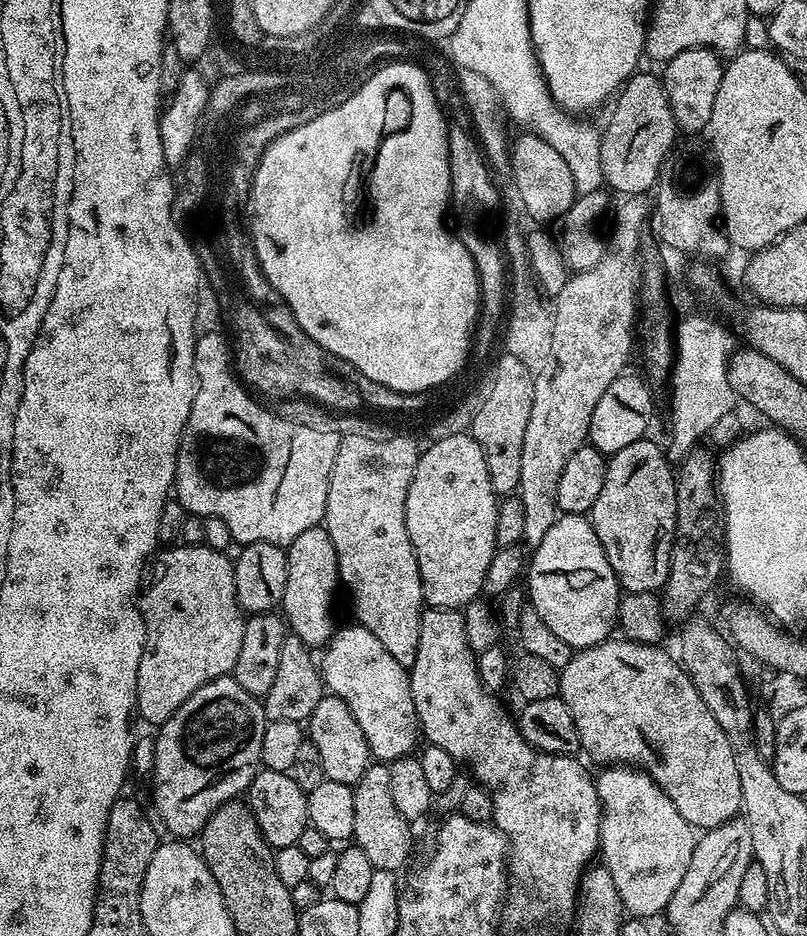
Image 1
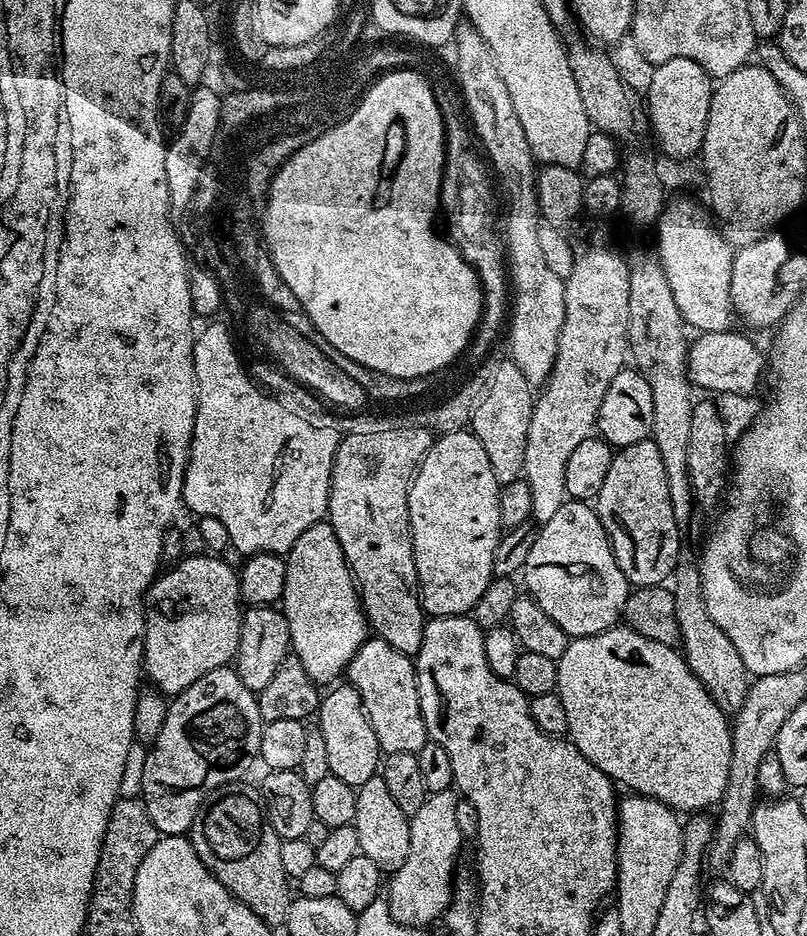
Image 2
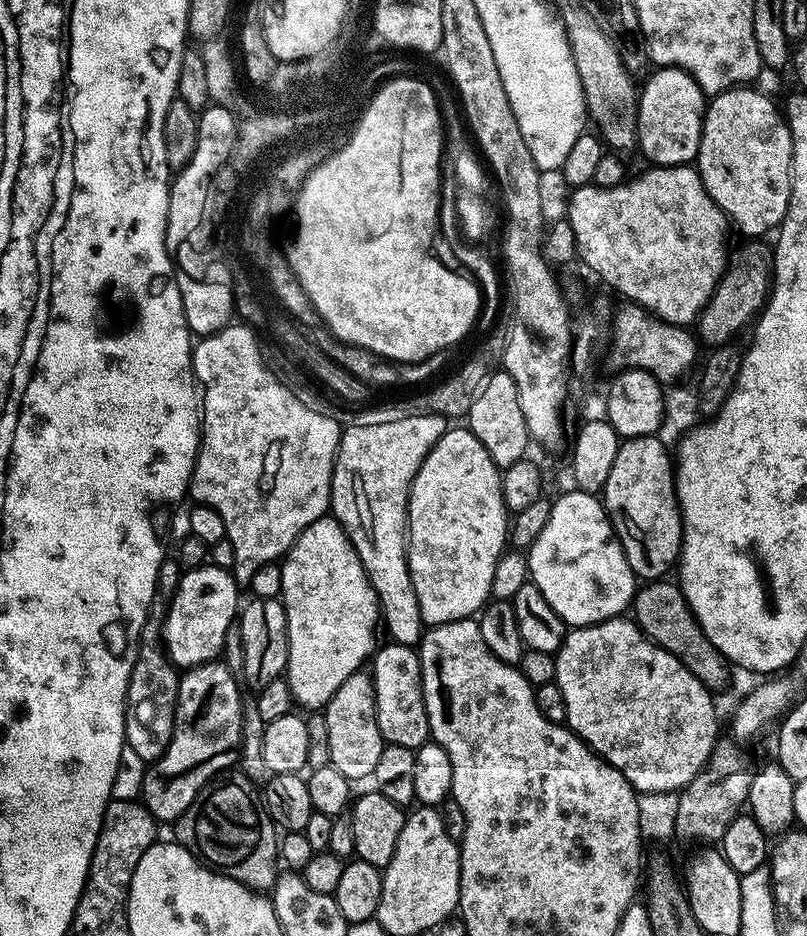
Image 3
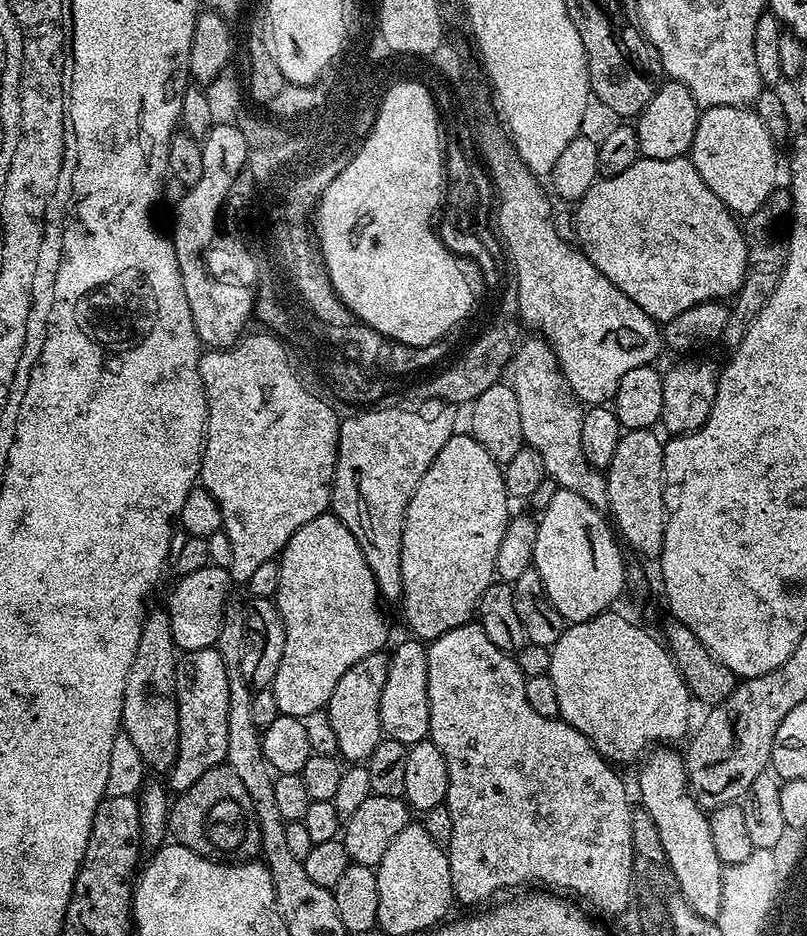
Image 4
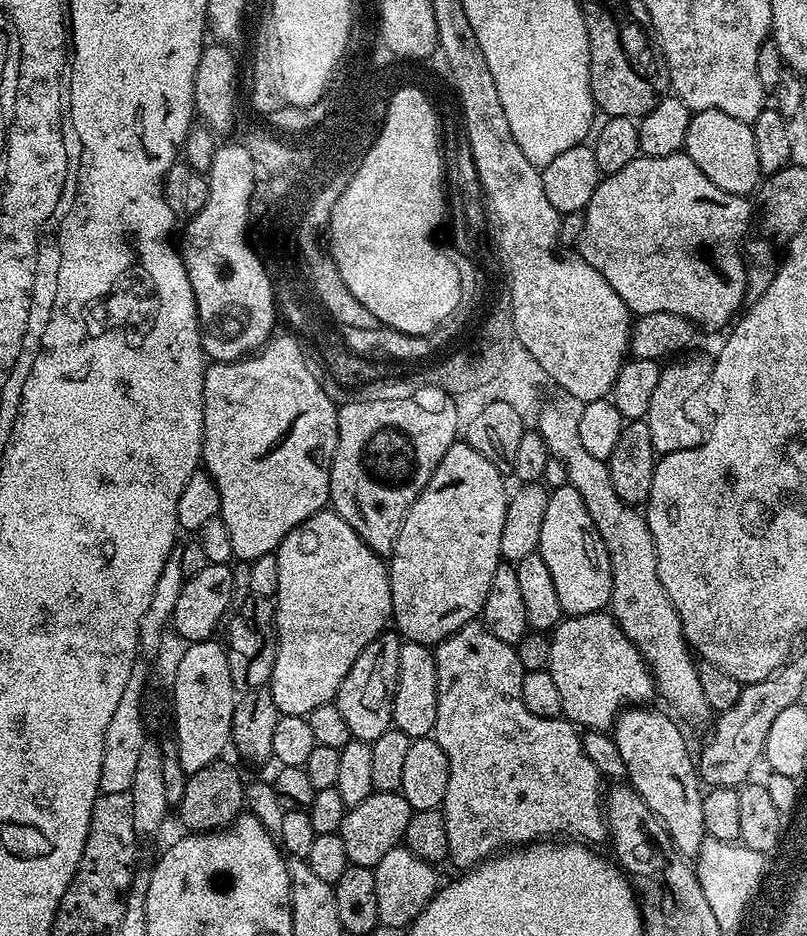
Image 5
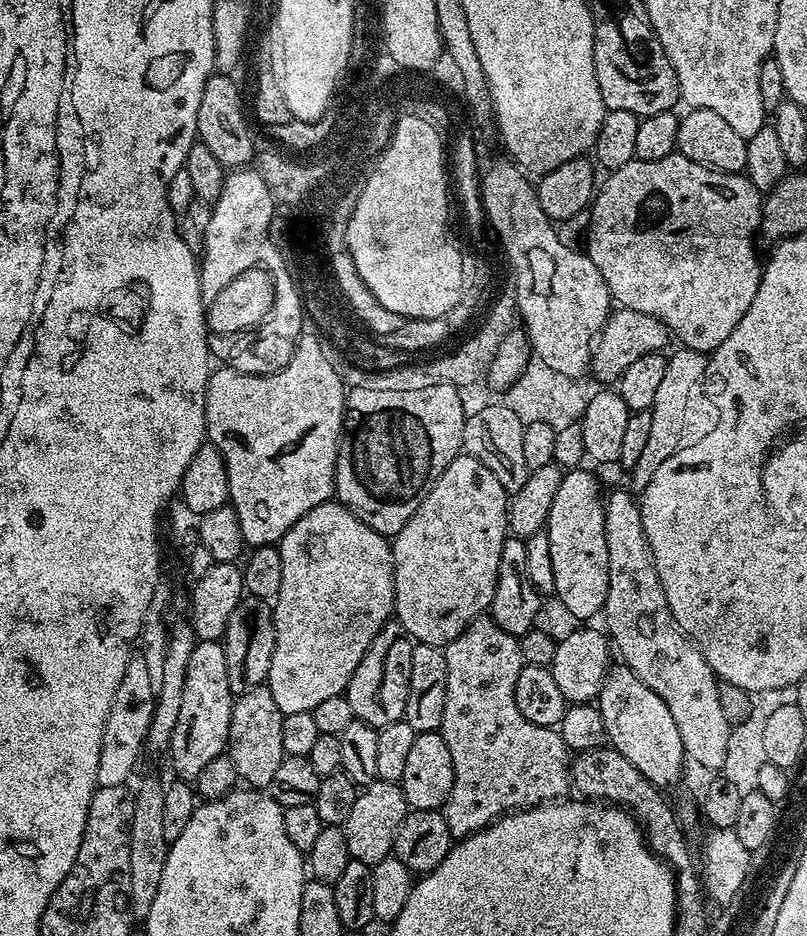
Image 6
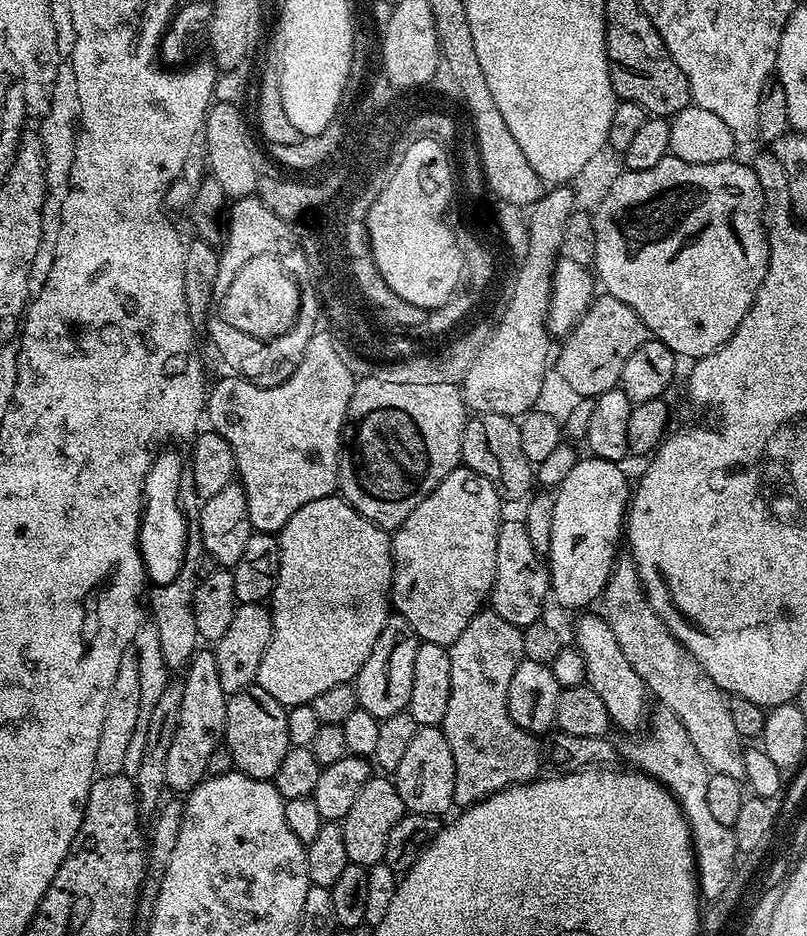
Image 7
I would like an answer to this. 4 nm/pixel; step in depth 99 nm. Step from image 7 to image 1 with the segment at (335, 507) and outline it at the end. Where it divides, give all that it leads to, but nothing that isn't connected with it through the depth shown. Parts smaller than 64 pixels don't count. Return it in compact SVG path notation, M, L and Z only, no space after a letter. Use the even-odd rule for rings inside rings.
M322 526L302 530L294 542L287 545L288 577L286 578L286 594L282 605L282 616L290 629L291 635L302 638L309 646L327 645L332 639L332 599L338 592L340 571L334 546L330 542L328 532Z

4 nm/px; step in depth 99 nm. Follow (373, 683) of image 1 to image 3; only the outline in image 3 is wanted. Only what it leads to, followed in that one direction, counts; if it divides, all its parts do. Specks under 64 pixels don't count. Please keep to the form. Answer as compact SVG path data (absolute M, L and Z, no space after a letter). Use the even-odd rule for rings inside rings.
M388 642L385 648L384 645L377 647L370 660L370 675L374 682L378 730L382 734L384 743L406 746L413 750L429 743L430 733L422 690L419 651L407 644L395 642Z

